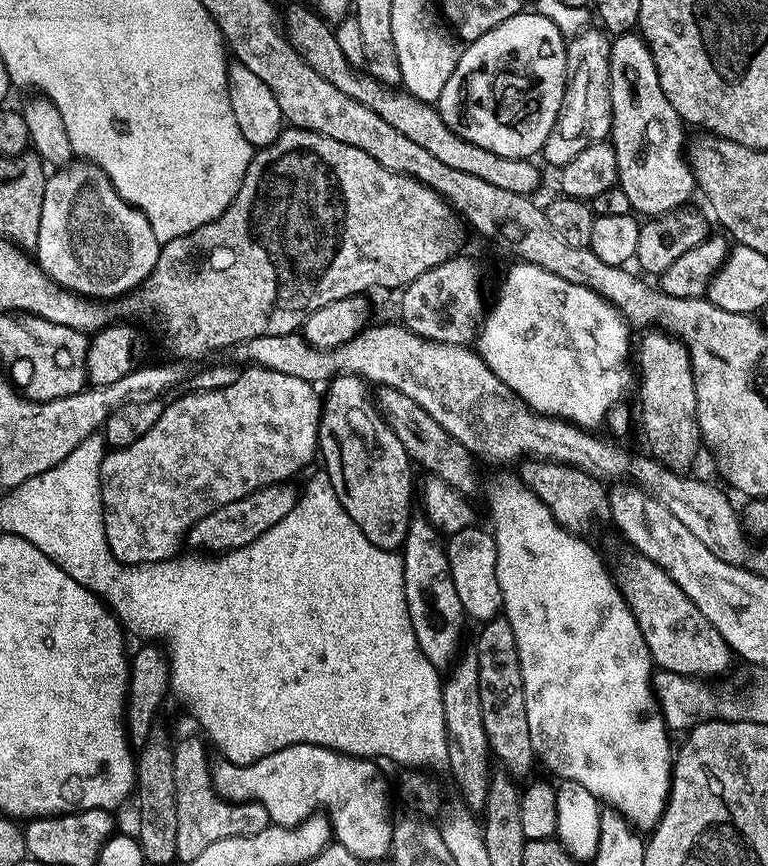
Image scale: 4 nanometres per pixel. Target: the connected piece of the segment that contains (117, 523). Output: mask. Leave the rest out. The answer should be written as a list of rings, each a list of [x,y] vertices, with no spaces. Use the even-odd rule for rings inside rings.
[[[248,366],[243,369],[230,386],[225,388],[211,388],[205,392],[188,390],[185,396],[177,400],[168,400],[164,405],[162,414],[138,442],[130,442],[130,446],[117,448],[105,455],[104,461],[100,463],[100,497],[104,503],[104,529],[106,530],[106,542],[114,554],[116,560],[124,564],[157,564],[159,560],[173,559],[181,551],[189,530],[198,523],[206,514],[250,494],[267,484],[278,484],[293,479],[295,472],[300,472],[312,459],[317,459],[319,444],[319,426],[322,396],[310,382],[302,378],[294,378],[294,374],[278,374],[278,370],[266,370]]]

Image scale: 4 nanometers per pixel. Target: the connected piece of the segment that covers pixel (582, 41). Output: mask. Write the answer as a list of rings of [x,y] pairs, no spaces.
[[[589,26],[567,41],[568,82],[560,117],[554,122],[554,130],[550,130],[550,138],[546,138],[544,143],[542,160],[545,160],[545,165],[562,166],[570,162],[570,158],[582,154],[586,146],[607,141],[612,131],[612,40],[607,31],[595,27]]]

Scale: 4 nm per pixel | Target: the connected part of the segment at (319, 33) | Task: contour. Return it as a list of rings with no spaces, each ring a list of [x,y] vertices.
[[[304,4],[290,5],[288,20],[286,16],[286,35],[304,60],[310,66],[314,66],[318,74],[322,74],[322,78],[326,78],[332,86],[338,86],[338,90],[354,98],[354,102],[370,106],[370,110],[374,110],[378,118],[386,118],[386,122],[390,122],[394,130],[402,130],[402,134],[406,134],[410,142],[418,142],[418,146],[430,150],[430,154],[446,162],[446,166],[451,166],[454,170],[463,170],[466,174],[474,174],[486,182],[493,183],[494,186],[499,186],[501,190],[511,190],[513,194],[532,196],[535,193],[535,188],[540,184],[541,168],[539,163],[535,164],[537,162],[535,159],[510,158],[475,145],[474,142],[457,134],[442,120],[439,107],[435,103],[419,100],[403,87],[384,84],[367,71],[352,67],[338,46],[333,25],[319,11],[316,12],[311,12]]]

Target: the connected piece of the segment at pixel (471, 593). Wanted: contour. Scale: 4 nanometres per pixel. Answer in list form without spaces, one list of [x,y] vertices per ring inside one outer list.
[[[470,526],[466,530],[453,532],[446,542],[448,564],[459,601],[462,602],[464,613],[469,619],[487,622],[495,619],[503,609],[501,587],[497,578],[497,544],[495,535],[479,526]]]

